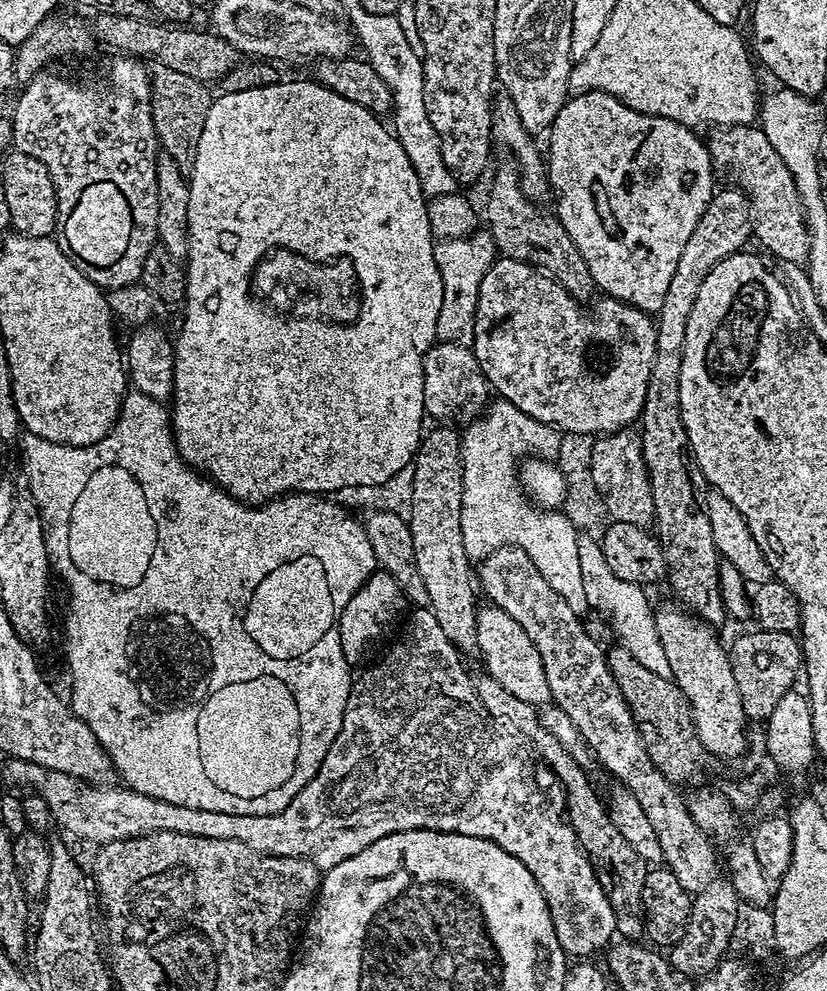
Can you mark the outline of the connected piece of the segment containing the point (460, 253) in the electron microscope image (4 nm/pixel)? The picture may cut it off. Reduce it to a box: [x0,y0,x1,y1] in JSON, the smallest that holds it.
[434,230,498,345]

